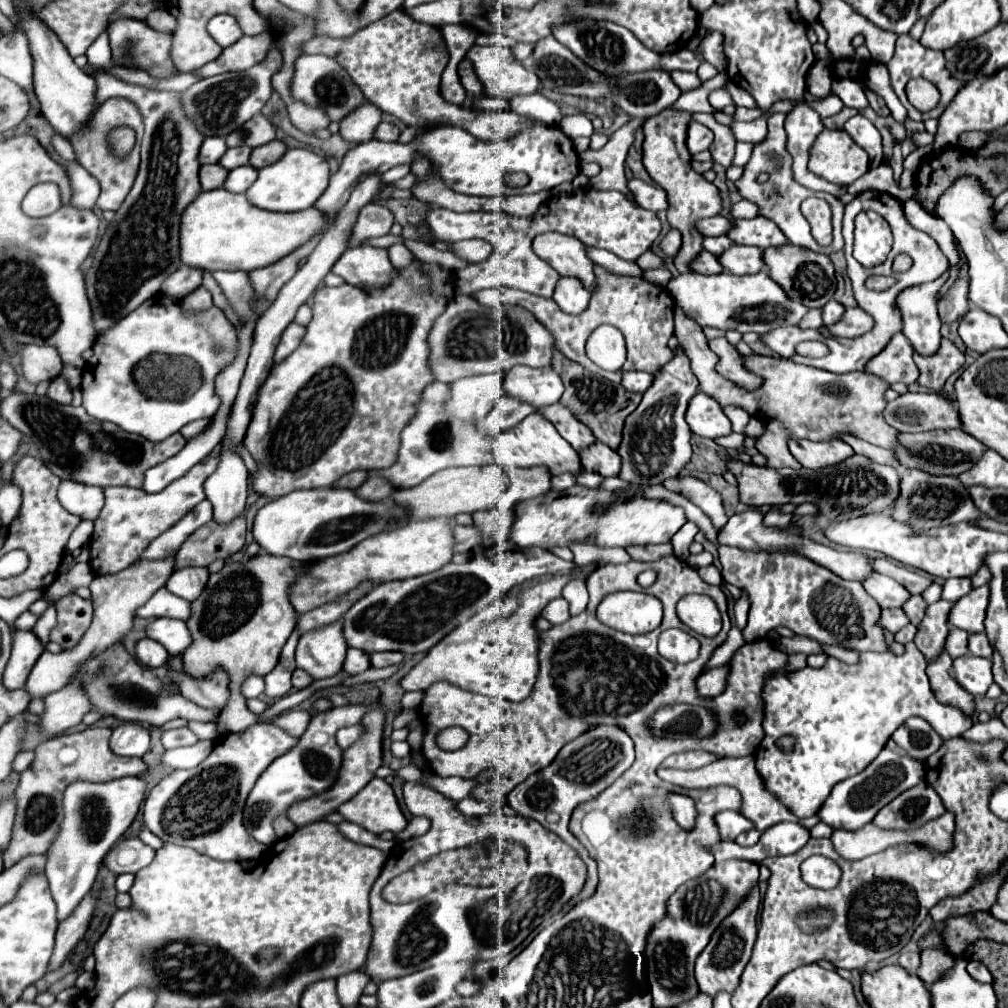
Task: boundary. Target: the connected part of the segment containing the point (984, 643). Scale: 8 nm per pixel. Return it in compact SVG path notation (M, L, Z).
M977 632L969 636L969 652L973 656L983 656L983 658L991 658L993 648L989 644L989 638L985 636L985 632Z

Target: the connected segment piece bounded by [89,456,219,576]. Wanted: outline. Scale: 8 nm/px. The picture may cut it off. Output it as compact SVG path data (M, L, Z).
M209 456L207 460L195 464L185 476L173 480L165 490L157 494L145 494L143 490L127 486L105 486L103 488L105 506L95 522L95 530L89 540L89 552L91 552L89 566L93 568L93 572L97 576L117 574L127 566L131 566L139 558L141 550L145 550L147 542L157 538L161 530L173 526L173 522L177 522L181 514L187 514L193 506L197 506L197 502L205 500L203 482L217 470L217 466L219 458Z

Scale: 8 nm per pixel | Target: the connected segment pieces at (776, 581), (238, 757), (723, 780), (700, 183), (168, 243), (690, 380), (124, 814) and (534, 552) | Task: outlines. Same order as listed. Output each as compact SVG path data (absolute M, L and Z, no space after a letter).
M719 546L723 580L745 588L751 600L749 622L743 630L745 640L761 640L771 628L785 626L797 636L807 636L827 646L843 646L855 652L887 652L883 628L877 626L881 608L865 592L861 582L837 578L833 572L797 558L795 554L753 554Z
M253 724L249 730L239 732L239 734L227 734L221 740L215 742L215 748L211 754L195 768L191 770L173 770L169 776L165 776L147 796L143 816L145 816L145 826L159 836L163 842L179 844L179 846L189 846L213 860L257 860L267 846L257 842L253 836L247 834L243 826L243 806L245 800L255 784L255 780L263 774L263 770L279 756L289 752L299 738L287 734L279 726L273 724Z
M683 752L683 754L669 756L658 768L657 775L663 780L683 786L683 788L709 788L709 786L719 786L719 784L735 786L743 796L741 814L747 816L749 820L753 820L755 828L759 832L767 830L769 826L773 826L777 822L799 822L799 818L793 816L793 812L789 812L789 808L777 800L777 796L773 796L769 790L765 790L765 782L761 780L761 774L755 768L755 756L717 760L717 756L711 756L707 752Z
M667 108L643 124L643 134L645 134L643 164L645 164L645 170L649 172L649 176L653 178L653 182L657 182L667 192L669 204L673 206L673 210L667 212L667 220L673 228L681 230L681 234L683 234L683 246L681 246L679 254L675 256L675 268L683 274L693 272L693 270L689 270L689 264L703 252L705 236L695 228L697 220L717 216L721 210L719 190L691 168L691 160L689 160L691 154L685 144L687 126L689 126L691 118L693 118L691 112Z
M85 66L85 72L97 80L97 100L109 100L115 96L129 98L137 104L145 120L145 136L141 150L141 168L137 180L127 194L121 208L115 212L111 228L105 230L95 254L93 264L85 276L87 296L93 306L97 334L117 318L129 314L157 294L161 282L181 266L179 260L179 224L183 210L201 192L199 184L199 148L205 136L185 116L179 92L155 90L137 84L123 82L109 72L93 70Z
M677 346L675 356L657 374L649 390L643 394L641 404L629 414L623 430L619 454L623 468L619 478L633 484L661 484L669 476L677 476L691 458L691 430L685 422L685 410L691 398L697 394L697 378L689 366L689 358L683 348Z
M135 776L119 778L113 782L73 782L65 790L65 822L49 848L49 866L45 870L53 900L57 904L57 922L63 922L73 914L83 896L91 890L101 860L119 840L119 836L131 826L143 798L147 782Z
M493 546L469 562L449 562L431 574L377 586L345 612L343 634L349 646L367 654L397 650L413 656L427 652L463 620L487 608L491 602L503 600L513 586L545 574L573 576L575 568L575 562L565 562L543 548L527 548L523 552L509 546Z

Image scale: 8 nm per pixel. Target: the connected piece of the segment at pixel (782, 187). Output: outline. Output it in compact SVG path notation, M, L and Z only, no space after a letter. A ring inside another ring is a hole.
M773 114L773 116L769 118L769 132L767 132L767 136L765 136L763 142L755 144L749 162L743 166L743 176L735 182L735 186L737 186L739 194L741 194L745 200L749 200L749 202L753 202L753 204L759 206L759 216L765 216L765 218L773 220L773 222L783 230L783 234L789 238L791 244L795 244L795 246L805 246L805 248L809 248L809 250L813 250L813 252L821 252L821 254L833 254L833 252L837 252L837 250L843 248L841 220L843 220L843 208L845 208L845 204L843 204L837 196L833 196L833 194L817 194L815 190L809 190L809 188L801 186L801 184L793 178L793 170L791 170L793 160L791 160L791 154L789 154L787 148L785 148L785 146L787 146L787 134L785 134L783 122L785 122L785 114ZM769 154L779 154L779 156L781 156L781 166L779 166L779 170L777 170L775 164L771 162ZM761 172L769 172L769 174L771 174L771 180L759 184L759 182L757 182L757 176L759 176ZM809 196L827 198L829 204L831 204L831 208L833 208L833 242L831 242L829 246L819 246L819 244L815 242L815 238L811 236L811 226L809 226L809 222L805 220L805 216L801 214L801 210L799 210L801 202L803 202L805 198L809 198Z

